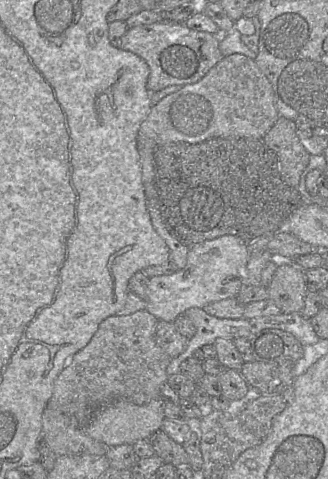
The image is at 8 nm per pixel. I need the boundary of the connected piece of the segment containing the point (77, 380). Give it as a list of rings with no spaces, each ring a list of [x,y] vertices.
[[[147,310],[130,315],[113,315],[102,321],[89,343],[72,356],[54,382],[52,397],[42,416],[42,439],[49,449],[58,456],[106,455],[109,446],[88,436],[85,425],[95,410],[113,401],[124,400],[136,405],[146,405],[162,398],[161,388],[167,381],[167,366],[171,358],[154,340],[154,329],[158,319]]]

